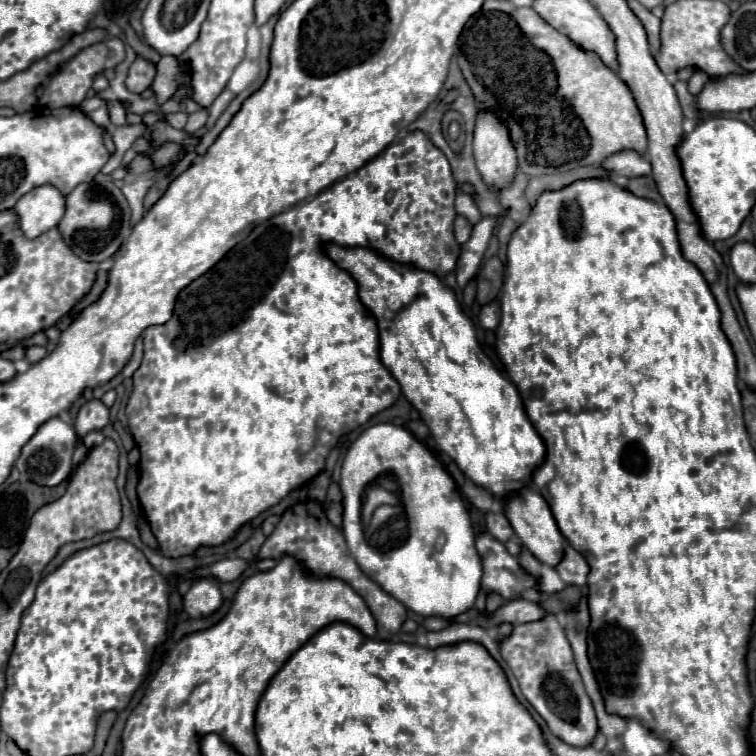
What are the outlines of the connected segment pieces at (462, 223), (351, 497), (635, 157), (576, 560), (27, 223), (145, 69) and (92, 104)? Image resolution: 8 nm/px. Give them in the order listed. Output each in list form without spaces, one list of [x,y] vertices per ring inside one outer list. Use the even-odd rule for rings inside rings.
[[[459,215],[455,219],[455,237],[457,237],[457,243],[465,243],[469,239],[471,231],[473,231],[473,225],[465,217]]]
[[[379,423],[365,429],[359,439],[353,441],[343,459],[341,491],[341,529],[351,555],[355,561],[359,561],[359,567],[363,573],[367,573],[367,577],[379,581],[387,593],[399,597],[407,609],[423,617],[455,619],[475,605],[475,599],[481,591],[483,569],[475,549],[475,535],[469,513],[451,475],[409,431],[391,423]],[[387,471],[399,479],[407,525],[401,525],[403,529],[399,529],[399,533],[397,529],[389,531],[389,545],[371,545],[361,523],[363,493],[369,483]],[[439,531],[447,535],[447,543],[441,551],[435,551],[433,543]]]
[[[619,151],[607,157],[603,167],[607,167],[609,171],[615,171],[617,175],[625,175],[625,177],[641,177],[641,175],[651,173],[651,163],[647,161],[645,155],[637,151]]]
[[[567,543],[567,545],[565,545],[565,557],[563,557],[563,561],[557,565],[555,571],[559,573],[559,577],[561,577],[567,585],[585,587],[585,585],[587,585],[587,575],[589,575],[589,571],[591,571],[591,567],[589,567],[589,563],[585,561],[585,557]]]
[[[43,185],[43,189],[33,189],[27,197],[21,197],[13,213],[19,217],[23,235],[27,239],[37,239],[57,227],[59,217],[63,217],[63,195],[55,193],[51,185]]]
[[[137,57],[135,63],[129,67],[129,75],[127,75],[125,85],[131,93],[143,93],[151,85],[153,75],[155,75],[155,65]]]
[[[91,97],[91,99],[85,99],[79,109],[83,109],[83,113],[87,113],[99,127],[103,129],[109,129],[111,125],[111,119],[109,119],[109,109],[107,109],[107,101],[101,99],[101,97]]]

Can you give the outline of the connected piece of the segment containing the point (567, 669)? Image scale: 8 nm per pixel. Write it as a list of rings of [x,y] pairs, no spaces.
[[[547,615],[537,623],[515,625],[513,633],[499,643],[503,659],[517,677],[525,699],[545,719],[549,731],[571,747],[589,747],[599,733],[595,709],[585,693],[583,681],[573,661],[573,651],[555,615]]]

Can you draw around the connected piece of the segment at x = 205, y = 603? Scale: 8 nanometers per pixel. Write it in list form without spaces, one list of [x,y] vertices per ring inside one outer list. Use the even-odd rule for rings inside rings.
[[[197,577],[183,597],[183,609],[195,619],[211,615],[221,607],[221,603],[223,597],[219,585],[207,577]]]

